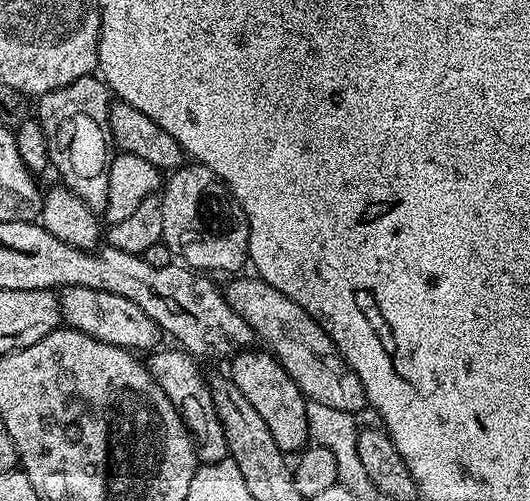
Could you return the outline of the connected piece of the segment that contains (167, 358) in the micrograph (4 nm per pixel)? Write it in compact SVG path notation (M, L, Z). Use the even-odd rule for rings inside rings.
M183 349L164 350L153 350L147 356L146 366L154 377L154 381L158 381L158 385L166 393L166 397L170 397L174 409L180 413L180 420L184 422L184 427L192 436L192 443L196 447L197 460L205 464L217 463L229 458L226 433L218 421L218 413L214 409L214 401L206 382L205 372L200 372L201 364Z

